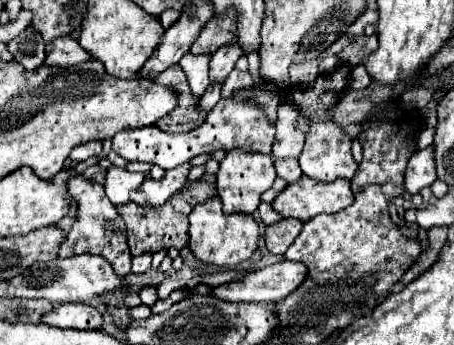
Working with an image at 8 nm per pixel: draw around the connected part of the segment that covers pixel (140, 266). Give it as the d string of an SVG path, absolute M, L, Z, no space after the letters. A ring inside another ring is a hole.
M146 254L146 256L136 256L132 260L132 274L144 274L146 270L150 270L150 262L152 262L152 256Z

